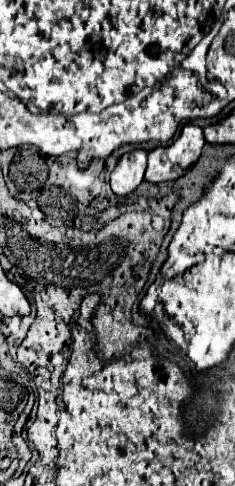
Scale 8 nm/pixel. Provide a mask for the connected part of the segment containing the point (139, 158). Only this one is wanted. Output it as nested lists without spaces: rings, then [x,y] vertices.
[[[131,150],[121,156],[119,164],[111,172],[109,186],[117,196],[131,194],[141,182],[147,170],[147,152],[145,150]]]

